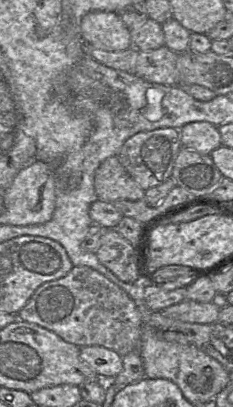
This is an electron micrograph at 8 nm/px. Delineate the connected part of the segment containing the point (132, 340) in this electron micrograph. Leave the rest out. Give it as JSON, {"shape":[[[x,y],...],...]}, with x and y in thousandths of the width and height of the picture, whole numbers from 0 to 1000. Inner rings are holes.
{"shape":[[[313,654],[283,678],[167,703],[77,781],[189,803],[343,855],[438,850],[528,877],[597,857],[618,771],[528,710],[433,671],[373,654]]]}

